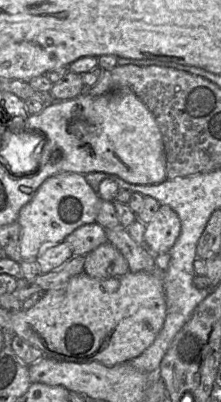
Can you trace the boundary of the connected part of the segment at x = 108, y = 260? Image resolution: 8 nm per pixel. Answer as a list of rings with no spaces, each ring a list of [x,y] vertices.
[[[108,241],[84,256],[84,273],[93,278],[109,279],[129,272],[124,256]]]

